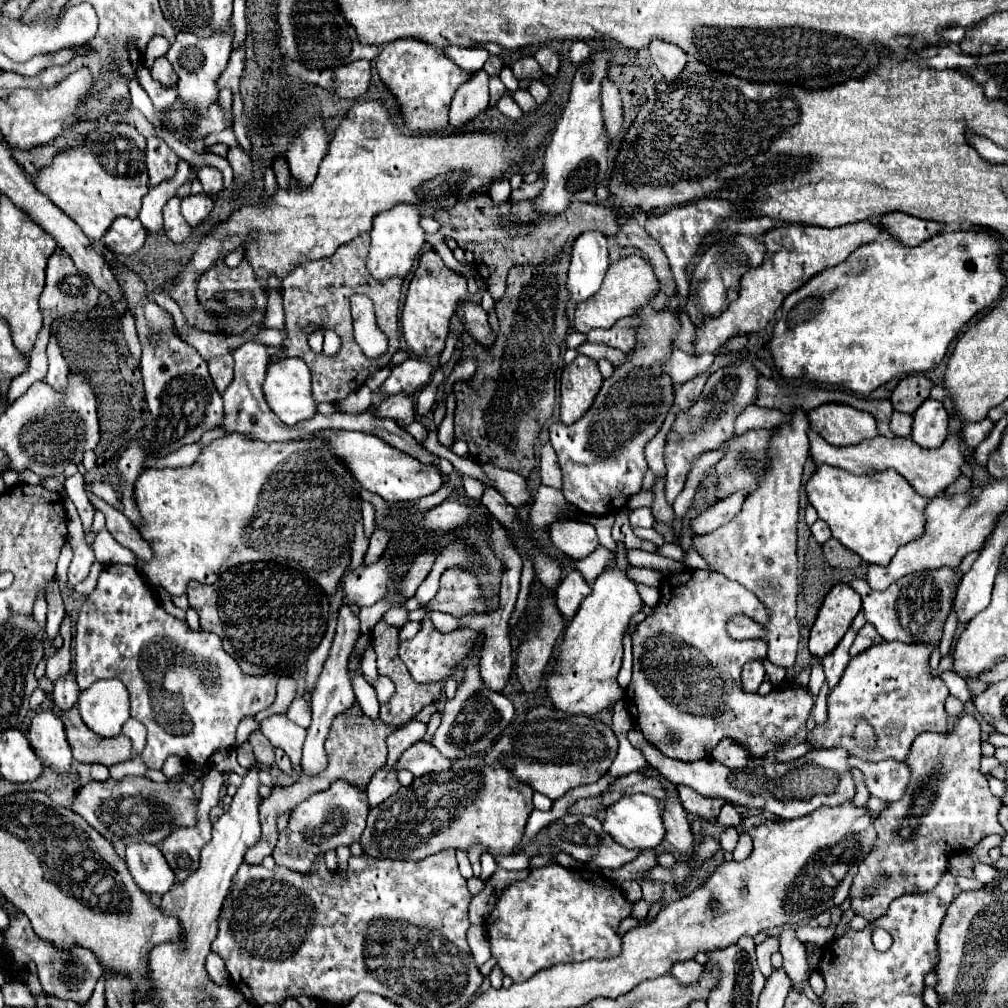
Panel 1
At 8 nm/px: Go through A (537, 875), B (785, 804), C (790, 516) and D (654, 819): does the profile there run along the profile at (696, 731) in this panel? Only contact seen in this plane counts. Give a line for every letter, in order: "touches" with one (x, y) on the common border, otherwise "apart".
A: apart
B: touches (661, 751)
C: touches (746, 614)
D: apart

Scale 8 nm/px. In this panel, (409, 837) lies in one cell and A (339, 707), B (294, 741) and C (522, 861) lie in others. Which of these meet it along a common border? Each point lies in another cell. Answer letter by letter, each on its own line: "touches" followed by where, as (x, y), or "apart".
A: apart
B: apart
C: touches (503, 855)

